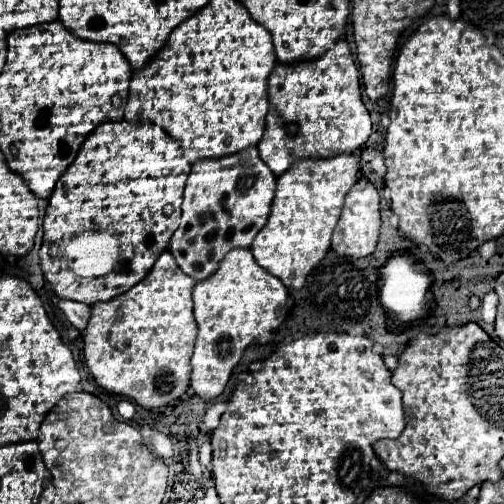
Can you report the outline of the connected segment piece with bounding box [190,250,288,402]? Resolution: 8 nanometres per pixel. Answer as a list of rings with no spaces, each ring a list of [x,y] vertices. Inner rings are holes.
[[[230,250],[220,262],[216,274],[198,282],[194,288],[194,316],[198,322],[198,338],[192,356],[192,390],[202,400],[216,400],[238,366],[244,350],[258,342],[268,344],[284,322],[286,286],[262,266],[256,264],[250,250]]]

